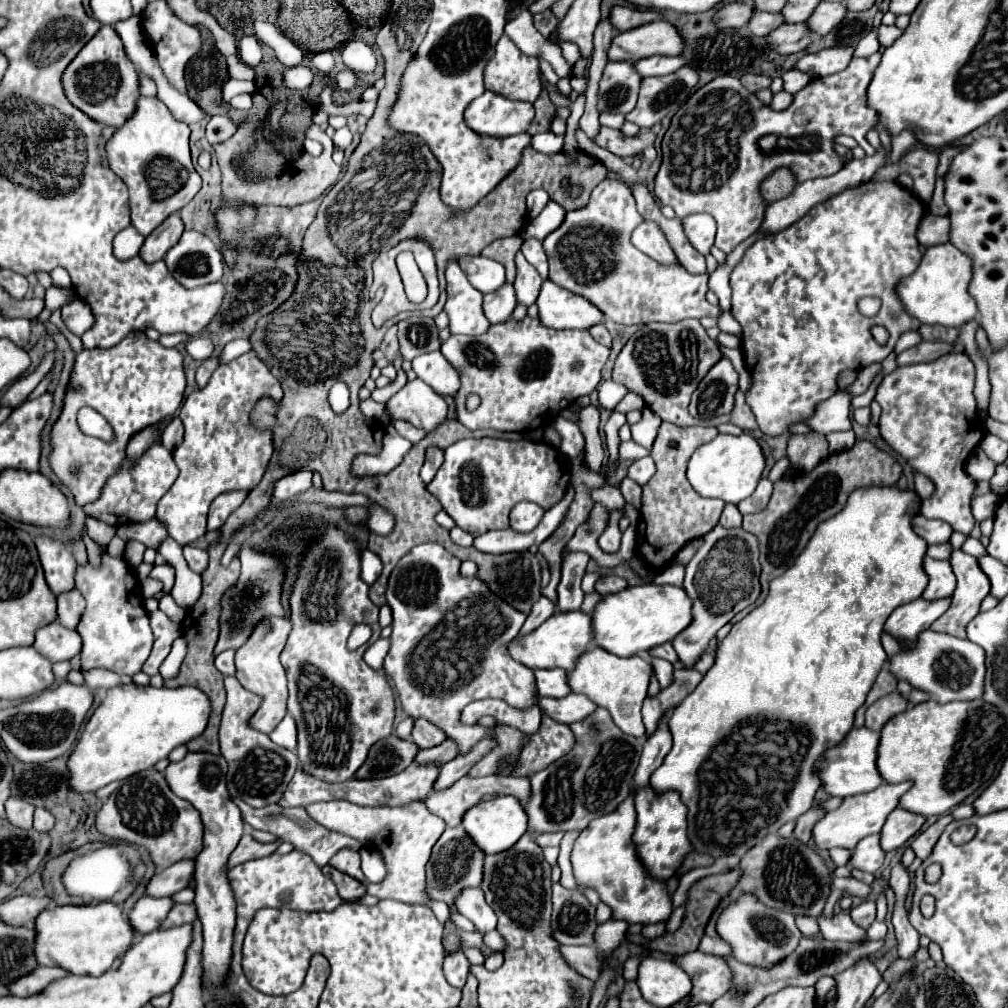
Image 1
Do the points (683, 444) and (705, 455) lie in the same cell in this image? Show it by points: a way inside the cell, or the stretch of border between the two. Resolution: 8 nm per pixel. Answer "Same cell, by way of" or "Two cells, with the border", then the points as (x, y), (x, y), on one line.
Two cells, with the border (718, 434), (712, 441), (701, 445), (691, 455), (686, 476), (691, 487), (699, 495), (706, 498), (722, 499), (722, 502), (726, 504)

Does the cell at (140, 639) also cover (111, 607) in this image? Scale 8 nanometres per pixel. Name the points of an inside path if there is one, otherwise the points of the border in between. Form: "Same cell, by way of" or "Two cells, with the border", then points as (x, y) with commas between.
Same cell, by way of (138, 639)

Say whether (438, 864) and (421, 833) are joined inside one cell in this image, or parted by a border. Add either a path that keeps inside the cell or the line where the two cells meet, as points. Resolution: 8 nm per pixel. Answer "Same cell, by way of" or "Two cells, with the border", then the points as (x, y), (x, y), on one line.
Two cells, with the border (446, 828), (437, 843), (435, 843), (431, 858), (426, 866), (426, 894), (430, 900), (446, 903), (448, 910), (451, 912)

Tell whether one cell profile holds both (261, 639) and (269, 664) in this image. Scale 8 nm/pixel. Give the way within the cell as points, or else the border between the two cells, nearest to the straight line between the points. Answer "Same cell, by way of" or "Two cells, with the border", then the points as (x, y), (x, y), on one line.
Same cell, by way of (256, 651)

